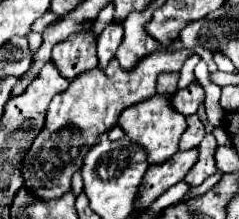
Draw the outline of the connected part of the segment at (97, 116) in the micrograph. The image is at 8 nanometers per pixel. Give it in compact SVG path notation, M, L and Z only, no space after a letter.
M199 44L194 49L183 48L175 52L161 48L161 52L153 52L151 56L143 58L131 72L121 70L117 60L113 60L107 70L93 68L91 72L75 78L65 92L57 94L51 100L45 116L45 126L23 158L23 188L41 200L61 198L63 192L69 192L73 174L81 168L89 148L99 142L99 136L117 126L119 114L125 108L139 104L155 94L157 76L161 72L179 72L185 60L193 54L199 55L207 63L210 73L218 71L213 51Z

